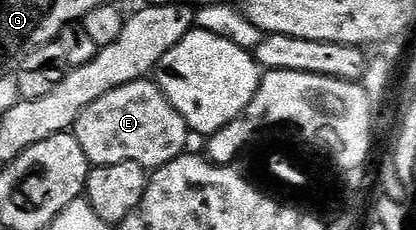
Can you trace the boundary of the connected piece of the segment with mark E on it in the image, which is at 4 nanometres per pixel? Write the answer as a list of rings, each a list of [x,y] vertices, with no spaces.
[[[151,79],[126,82],[106,94],[102,98],[94,98],[82,114],[78,114],[76,123],[70,129],[72,135],[78,138],[78,146],[86,154],[89,165],[92,168],[102,166],[118,166],[118,162],[138,162],[138,166],[149,170],[155,170],[166,166],[166,162],[174,162],[174,158],[185,155],[190,137],[190,129],[186,118],[174,110],[172,103],[166,98],[166,94]]]

